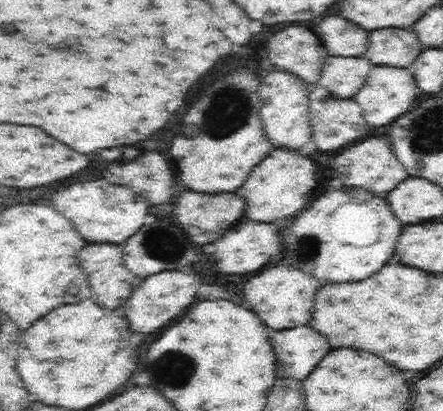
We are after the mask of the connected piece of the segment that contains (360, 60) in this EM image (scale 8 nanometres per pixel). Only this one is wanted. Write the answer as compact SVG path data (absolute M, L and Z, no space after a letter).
M330 56L321 67L316 85L328 88L333 95L352 98L363 86L372 64L368 56Z

